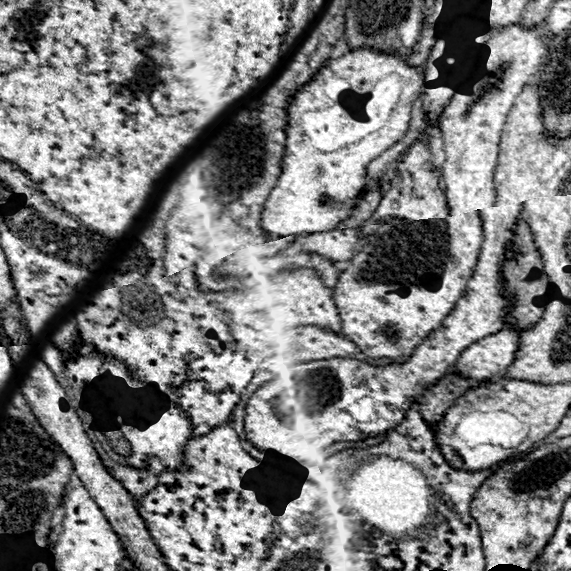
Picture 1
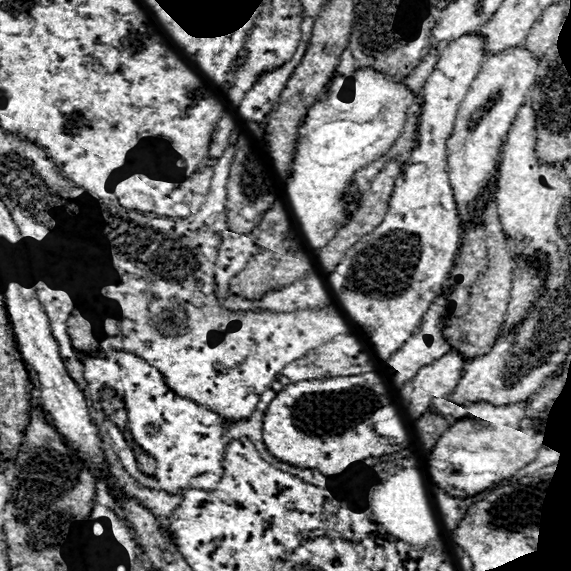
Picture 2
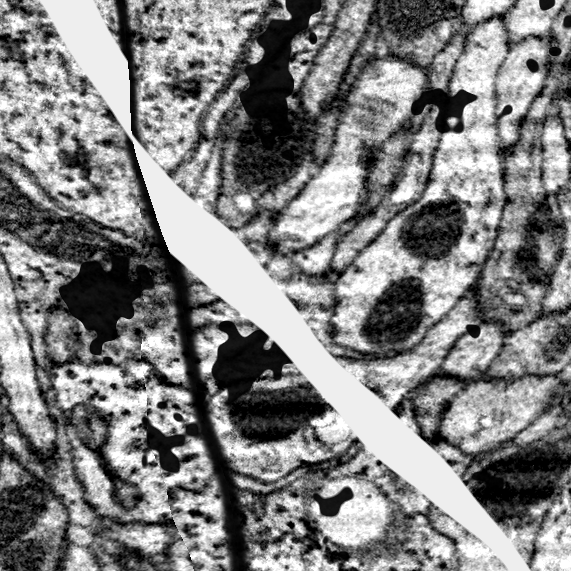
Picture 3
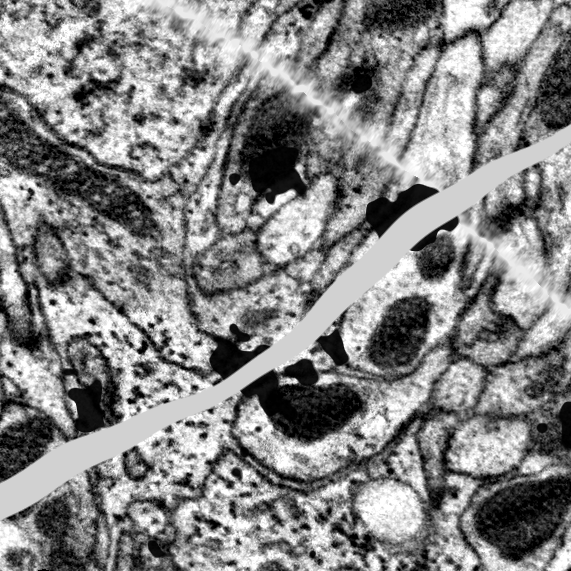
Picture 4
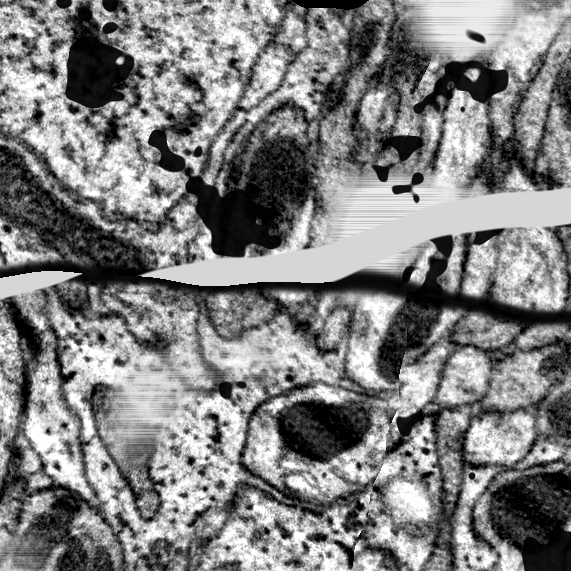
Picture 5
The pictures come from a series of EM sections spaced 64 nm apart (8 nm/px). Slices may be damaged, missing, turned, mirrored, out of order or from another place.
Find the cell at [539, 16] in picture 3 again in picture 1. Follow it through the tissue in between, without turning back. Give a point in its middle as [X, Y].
[503, 7]

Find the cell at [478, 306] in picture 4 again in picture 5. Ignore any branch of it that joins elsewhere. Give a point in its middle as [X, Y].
[480, 328]

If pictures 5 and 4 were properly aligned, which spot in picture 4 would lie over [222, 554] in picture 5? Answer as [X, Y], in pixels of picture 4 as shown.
[207, 531]

